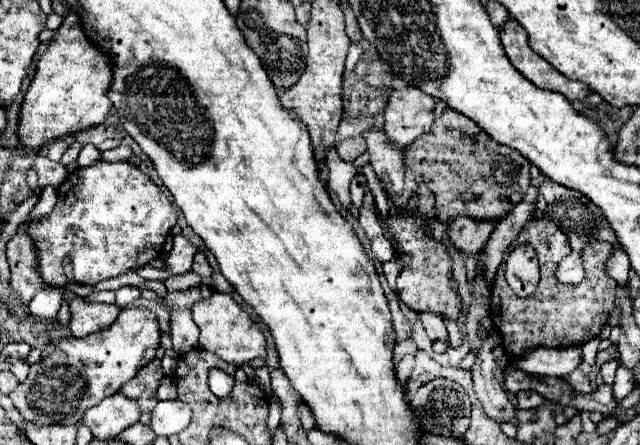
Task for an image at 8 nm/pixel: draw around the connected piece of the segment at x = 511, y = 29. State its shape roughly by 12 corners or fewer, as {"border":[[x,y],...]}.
{"border":[[509,20],[501,44],[511,64],[539,88],[569,102],[591,94],[533,52],[521,24]]}

